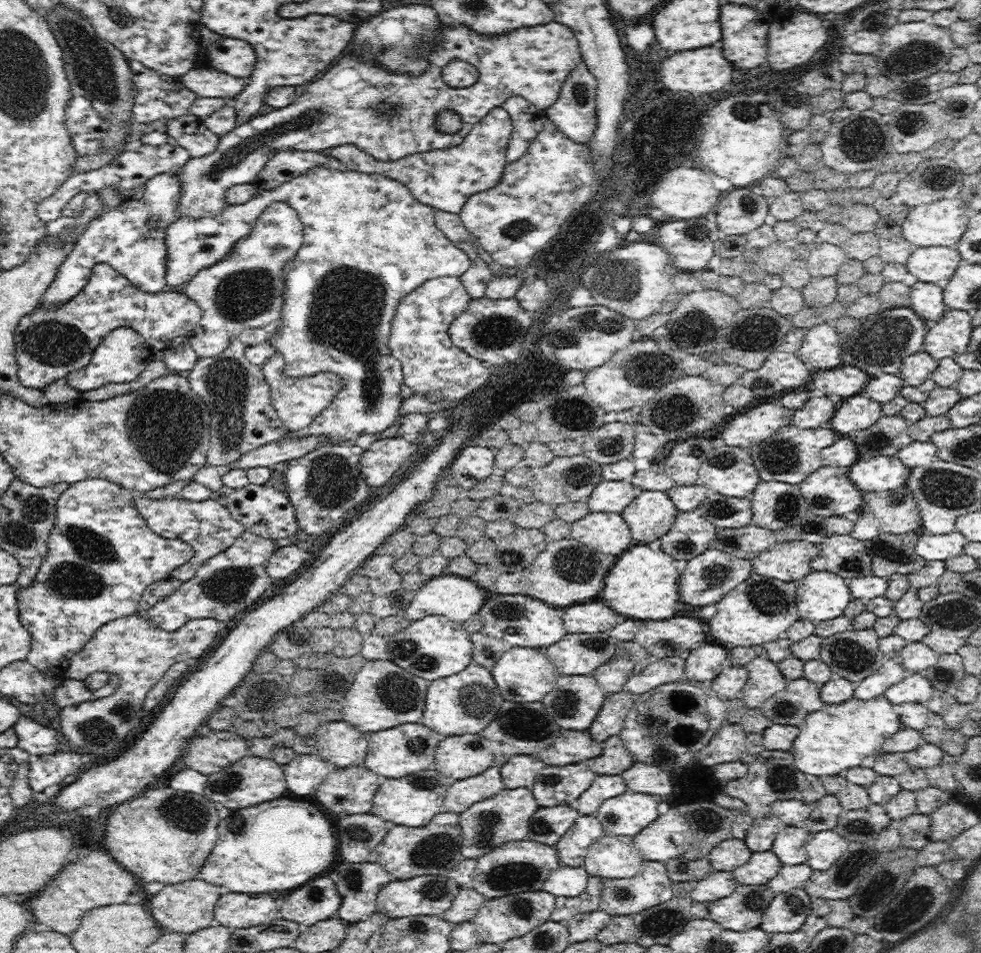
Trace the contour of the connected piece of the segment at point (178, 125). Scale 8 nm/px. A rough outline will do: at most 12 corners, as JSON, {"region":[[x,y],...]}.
{"region":[[190,112],[166,119],[165,133],[191,158],[220,138]]}

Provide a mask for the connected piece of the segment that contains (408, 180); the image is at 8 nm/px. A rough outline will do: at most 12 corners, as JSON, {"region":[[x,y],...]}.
{"region":[[491,108],[459,146],[391,162],[342,144],[348,170],[399,180],[459,214],[508,164],[511,116]]}

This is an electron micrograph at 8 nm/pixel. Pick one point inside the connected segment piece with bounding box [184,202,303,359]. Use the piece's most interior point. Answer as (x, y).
(245, 290)

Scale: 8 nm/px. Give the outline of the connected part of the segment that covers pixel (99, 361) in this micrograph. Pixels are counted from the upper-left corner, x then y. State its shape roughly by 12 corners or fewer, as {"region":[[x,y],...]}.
{"region":[[118,327],[90,364],[66,375],[80,392],[137,379],[153,347]]}

